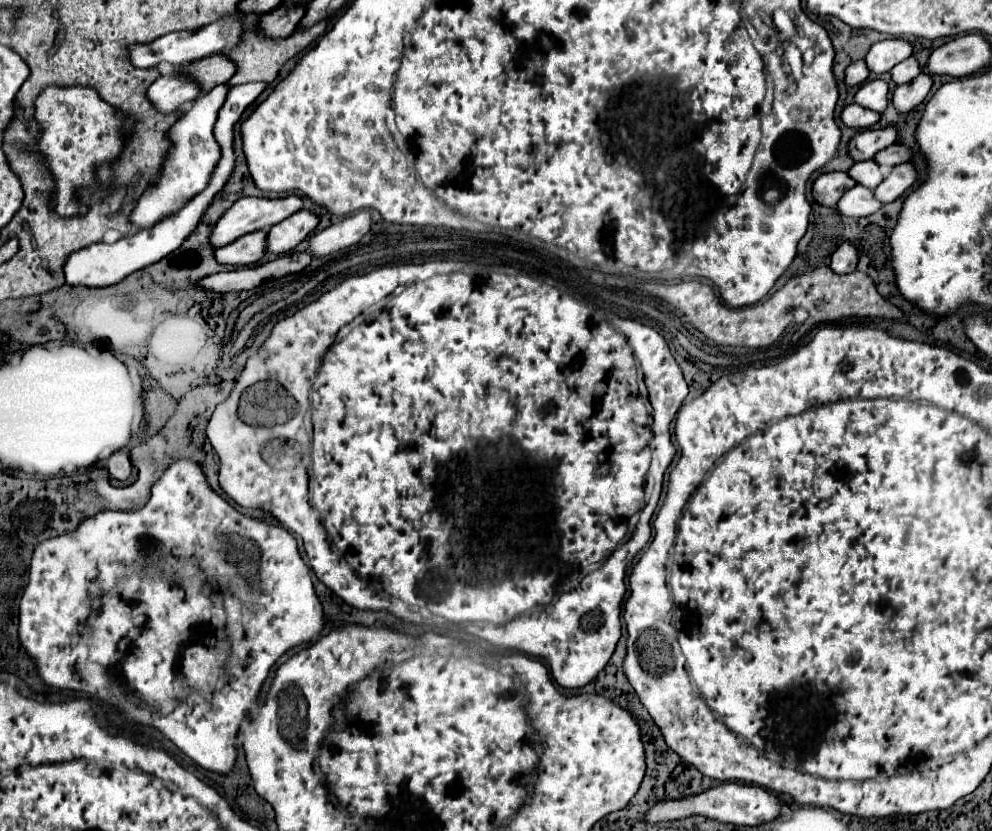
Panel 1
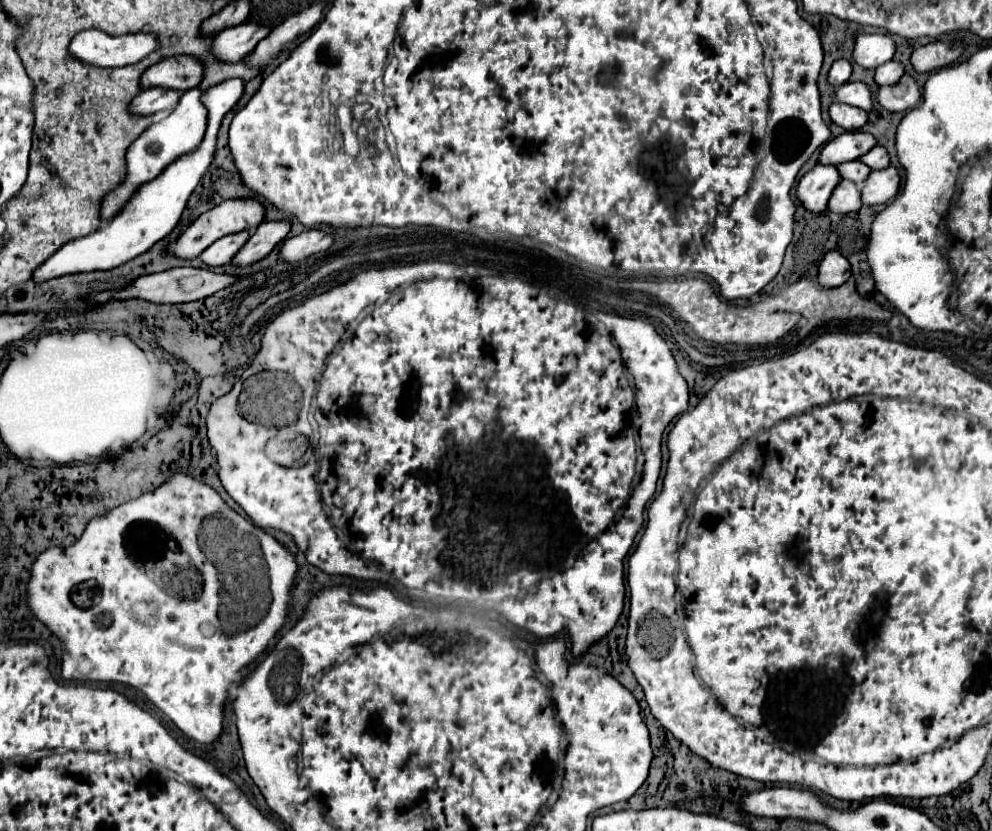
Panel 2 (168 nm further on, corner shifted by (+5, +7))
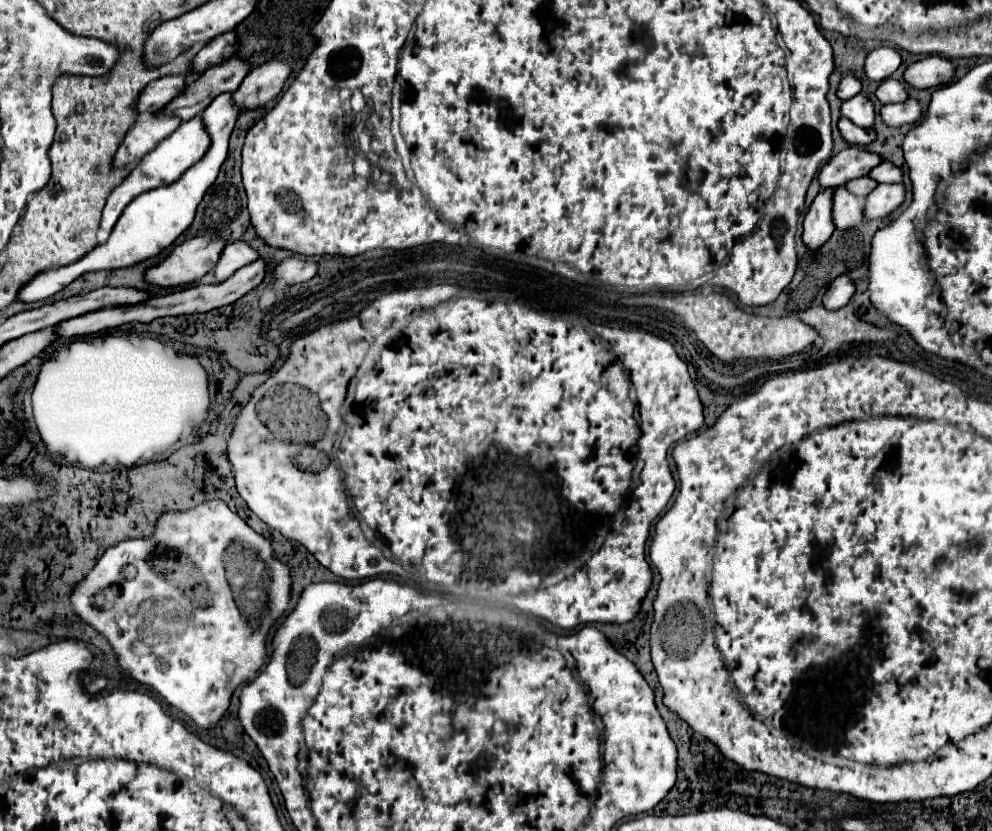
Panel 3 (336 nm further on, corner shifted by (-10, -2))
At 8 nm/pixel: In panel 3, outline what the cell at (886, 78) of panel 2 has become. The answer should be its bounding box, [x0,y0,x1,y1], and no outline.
[876,78,908,104]

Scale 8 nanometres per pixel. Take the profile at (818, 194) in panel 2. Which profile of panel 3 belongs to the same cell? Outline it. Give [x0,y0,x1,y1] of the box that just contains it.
[802,188,834,252]

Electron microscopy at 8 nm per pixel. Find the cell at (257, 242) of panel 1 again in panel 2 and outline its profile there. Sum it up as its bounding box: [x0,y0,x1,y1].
[201,231,249,267]

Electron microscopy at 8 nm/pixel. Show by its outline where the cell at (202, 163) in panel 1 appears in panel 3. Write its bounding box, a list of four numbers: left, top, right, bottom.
[100,116,210,234]

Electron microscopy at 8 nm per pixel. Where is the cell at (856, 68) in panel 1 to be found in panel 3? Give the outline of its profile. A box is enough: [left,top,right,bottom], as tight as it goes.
[838,74,860,100]

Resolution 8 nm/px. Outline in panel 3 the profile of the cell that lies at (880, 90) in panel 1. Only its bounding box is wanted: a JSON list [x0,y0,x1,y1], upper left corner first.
[842,94,874,128]

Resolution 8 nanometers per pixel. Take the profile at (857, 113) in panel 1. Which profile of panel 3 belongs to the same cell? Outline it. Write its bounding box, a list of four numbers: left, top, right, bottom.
[838,118,876,146]

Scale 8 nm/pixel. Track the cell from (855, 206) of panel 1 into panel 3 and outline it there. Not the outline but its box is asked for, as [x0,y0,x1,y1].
[832,186,864,230]

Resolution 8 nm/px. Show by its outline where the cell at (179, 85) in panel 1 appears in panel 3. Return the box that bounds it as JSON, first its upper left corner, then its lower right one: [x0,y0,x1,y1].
[112,114,180,166]

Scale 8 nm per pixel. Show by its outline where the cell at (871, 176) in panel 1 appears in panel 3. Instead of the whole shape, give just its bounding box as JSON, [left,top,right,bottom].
[846,176,876,196]

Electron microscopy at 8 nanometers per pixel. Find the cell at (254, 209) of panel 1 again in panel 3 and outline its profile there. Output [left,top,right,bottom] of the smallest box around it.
[144,236,224,288]

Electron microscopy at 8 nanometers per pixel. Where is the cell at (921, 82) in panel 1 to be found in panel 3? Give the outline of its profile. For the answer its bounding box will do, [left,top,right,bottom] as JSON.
[880,98,920,126]

